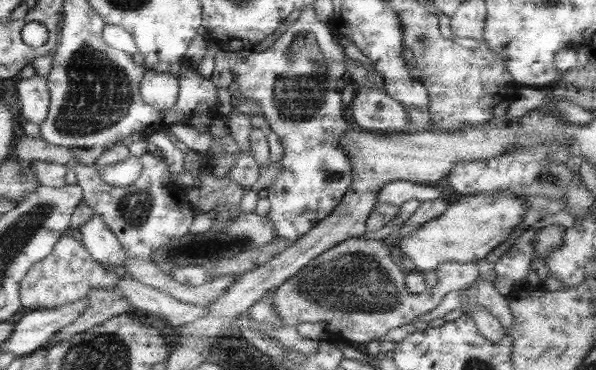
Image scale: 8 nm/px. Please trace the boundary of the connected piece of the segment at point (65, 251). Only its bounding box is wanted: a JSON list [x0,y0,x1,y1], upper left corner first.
[23,235,122,309]

